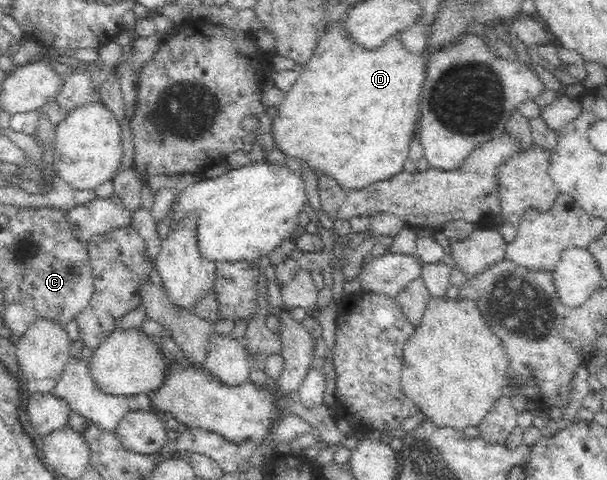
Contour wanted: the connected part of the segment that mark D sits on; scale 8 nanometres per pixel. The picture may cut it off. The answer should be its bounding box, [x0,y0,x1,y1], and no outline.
[272,29,428,191]

